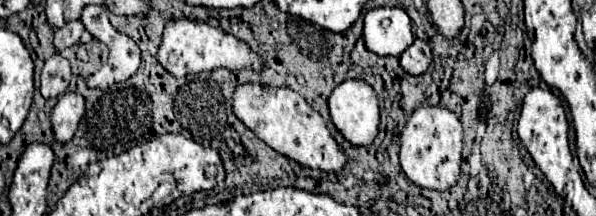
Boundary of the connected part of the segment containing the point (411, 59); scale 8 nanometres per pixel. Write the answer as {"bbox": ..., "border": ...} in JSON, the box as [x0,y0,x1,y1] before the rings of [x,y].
{"bbox":[401,39,431,75],"border":[[[415,39],[409,49],[401,55],[401,67],[411,75],[421,75],[431,65],[431,47],[423,39]]]}

